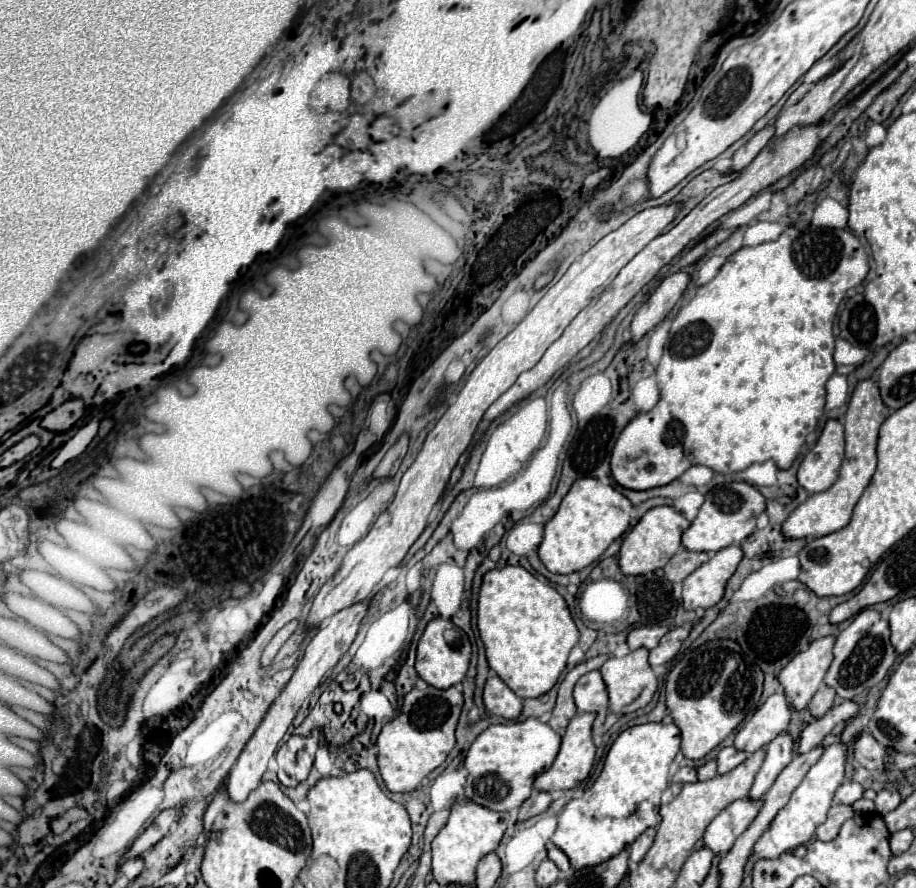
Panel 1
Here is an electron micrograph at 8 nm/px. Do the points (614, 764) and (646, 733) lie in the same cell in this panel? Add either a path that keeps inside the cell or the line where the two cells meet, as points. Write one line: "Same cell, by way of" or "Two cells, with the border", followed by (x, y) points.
Same cell, by way of (634, 739)

